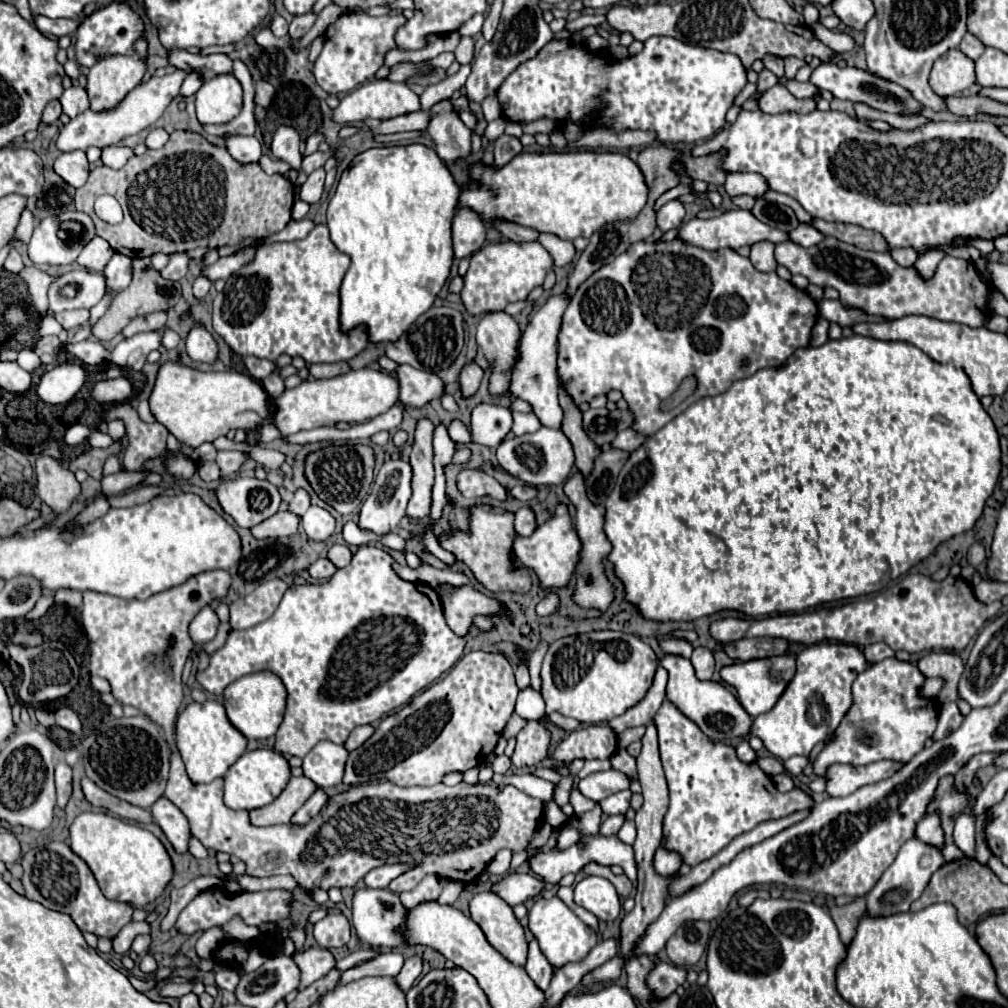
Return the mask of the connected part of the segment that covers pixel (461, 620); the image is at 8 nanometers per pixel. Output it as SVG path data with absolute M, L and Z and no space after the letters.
M457 587L453 593L443 593L441 589L437 589L437 593L441 595L441 601L443 601L445 619L459 637L467 637L471 621L479 613L489 617L505 615L507 621L513 621L513 615L503 607L499 599L495 599L493 595L475 591L473 587L471 591L467 591L467 587Z

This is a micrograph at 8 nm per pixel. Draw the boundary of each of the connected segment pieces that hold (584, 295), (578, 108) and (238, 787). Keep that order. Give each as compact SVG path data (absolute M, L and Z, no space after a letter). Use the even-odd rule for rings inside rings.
M673 239L669 243L647 243L647 241L639 241L635 245L631 245L625 253L621 253L615 261L603 265L599 271L595 271L579 289L577 293L571 297L569 307L563 315L563 325L561 325L561 333L559 333L559 375L561 379L567 383L567 391L573 397L573 401L577 405L581 405L583 401L591 401L597 395L605 395L611 389L619 389L625 397L625 401L629 403L629 409L635 413L635 425L633 429L651 437L655 435L655 431L659 431L665 423L669 423L673 417L677 417L681 411L685 411L691 403L709 397L709 395L719 395L723 391L727 391L733 381L737 379L745 379L753 373L757 373L759 369L765 367L779 367L781 363L785 363L795 349L799 347L807 347L809 345L809 337L811 337L811 329L817 321L817 305L815 301L807 295L807 291L797 289L793 283L783 281L781 277L777 277L777 273L761 273L753 267L753 263L749 261L749 257L741 257L737 251L733 249L717 249L717 251L705 251L693 245L683 243L681 239ZM743 359L749 359L749 365L743 367ZM685 377L695 377L697 379L697 389L695 393L685 399L679 407L675 407L673 411L659 411L659 403L661 399L669 397L671 393L677 391L677 387L681 385L681 381Z
M651 37L645 41L641 53L625 57L623 61L591 51L583 43L577 43L573 39L551 39L551 43L547 43L547 47L539 51L539 55L535 55L535 59L527 59L511 75L507 75L497 91L497 99L501 103L503 117L513 123L537 121L547 117L557 121L559 131L563 131L565 123L579 123L583 131L589 131L593 127L609 127L615 133L641 129L655 131L655 141L669 145L695 143L713 137L727 123L725 113L745 85L747 71L737 55L721 53L715 49L691 47L671 37Z
M255 749L243 753L225 775L225 805L231 809L259 809L279 797L291 777L291 767L283 755L271 749Z

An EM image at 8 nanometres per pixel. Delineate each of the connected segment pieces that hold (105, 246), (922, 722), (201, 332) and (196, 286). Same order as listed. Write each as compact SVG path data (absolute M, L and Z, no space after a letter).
M95 237L83 247L81 255L77 257L77 263L89 271L103 271L113 253L115 251L111 251L111 245L105 239Z
M895 657L873 663L857 675L853 681L853 703L835 729L835 737L817 753L814 774L824 776L831 765L847 761L911 761L925 747L925 741L931 739L939 715L939 703L921 695L923 681L925 677L915 665Z
M195 323L189 329L189 333L185 337L185 345L187 345L187 355L193 361L203 361L203 363L217 361L217 353L219 353L217 343L201 323Z
M199 275L199 277L195 279L195 283L193 283L193 293L195 293L195 297L205 297L207 291L211 289L211 285L213 285L213 281L209 281L205 275Z

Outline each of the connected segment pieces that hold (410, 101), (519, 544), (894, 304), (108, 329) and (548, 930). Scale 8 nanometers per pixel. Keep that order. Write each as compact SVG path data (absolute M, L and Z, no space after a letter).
M375 79L375 81L367 81L361 87L357 87L355 91L351 91L349 95L345 95L339 103L337 109L333 109L333 119L341 125L349 125L349 123L359 123L367 117L375 117L375 119L391 119L397 115L405 115L411 111L419 111L419 97L405 85L405 83L395 83L389 79Z
M559 503L555 507L553 515L543 525L539 525L531 537L515 539L515 553L517 553L519 561L537 573L537 577L545 589L559 589L559 587L567 585L567 581L571 579L571 575L575 571L577 559L579 559L579 549L581 549L579 535L573 527L573 521L571 521L571 515L569 515L569 509L565 503Z
M825 237L821 243L813 245L813 247L801 247L797 243L777 243L775 245L775 259L779 265L787 267L791 271L791 275L803 275L809 279L809 283L819 285L819 287L833 287L835 291L839 291L839 301L843 307L847 309L861 309L867 315L883 315L887 319L899 319L899 317L907 317L907 315L925 315L925 317L933 317L939 321L955 321L955 323L963 323L969 327L981 327L989 321L991 313L989 313L989 303L987 303L987 285L981 281L981 277L977 275L977 271L973 269L973 265L965 259L957 259L947 255L935 275L931 279L923 279L915 267L901 267L895 263L895 259L889 253L877 253L877 251L865 251L859 249L855 245L843 243L835 237Z
M135 267L133 271L133 281L127 289L123 289L121 293L117 293L117 297L113 299L111 307L107 309L107 313L97 321L97 325L93 327L93 335L99 341L111 341L117 333L121 333L121 329L129 323L129 319L137 317L137 315L147 315L153 311L167 311L171 309L177 301L181 299L181 285L177 281L169 281L163 279L155 269L141 269Z
M541 897L535 901L535 905L529 911L529 929L537 937L541 953L557 969L567 963L575 963L579 959L585 959L587 953L597 945L595 931L589 925L585 925L559 897L553 897L553 899Z

